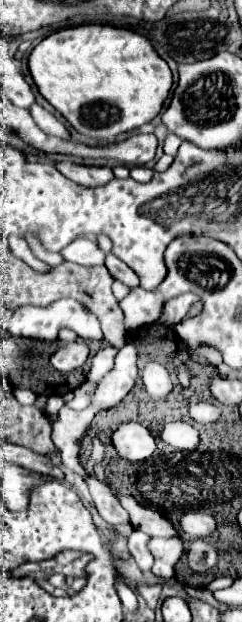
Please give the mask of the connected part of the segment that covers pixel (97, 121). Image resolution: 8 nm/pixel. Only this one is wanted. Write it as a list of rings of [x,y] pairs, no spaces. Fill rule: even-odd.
[[[77,25],[51,33],[29,55],[29,71],[39,93],[73,125],[73,129],[91,139],[113,141],[119,133],[149,123],[169,97],[173,75],[169,65],[153,51],[147,37],[113,25]]]

